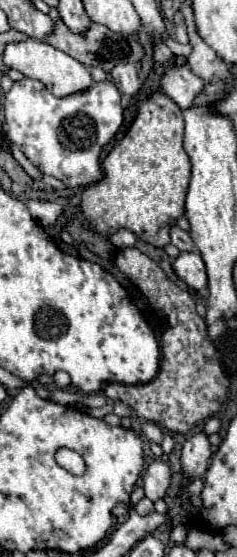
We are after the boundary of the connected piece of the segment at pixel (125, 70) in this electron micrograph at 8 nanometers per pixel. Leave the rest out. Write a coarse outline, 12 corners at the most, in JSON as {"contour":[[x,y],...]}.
{"contour":[[117,64],[111,78],[121,94],[141,88],[135,64]]}

